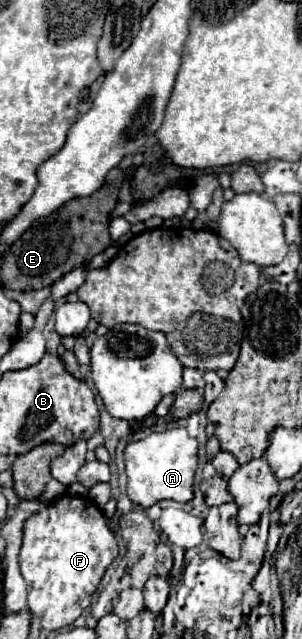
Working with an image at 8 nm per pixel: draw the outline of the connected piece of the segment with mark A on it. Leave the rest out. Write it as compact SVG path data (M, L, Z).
M175 427L163 433L151 433L141 441L133 441L125 449L127 495L133 503L151 507L161 499L187 503L193 499L193 477L199 463L199 443L185 427Z

